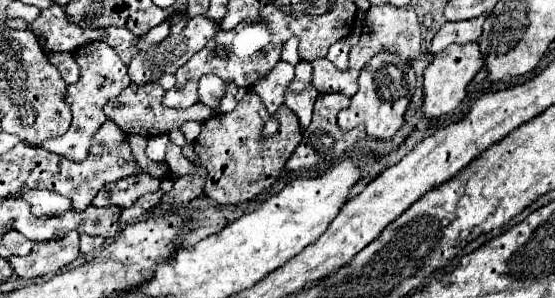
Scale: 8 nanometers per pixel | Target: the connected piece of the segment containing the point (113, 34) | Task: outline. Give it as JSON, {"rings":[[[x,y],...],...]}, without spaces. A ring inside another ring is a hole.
{"rings":[[[107,27],[107,37],[105,43],[109,43],[113,49],[117,51],[127,51],[133,45],[137,45],[139,37],[135,37],[131,31],[127,29],[117,29],[117,27]]]}

